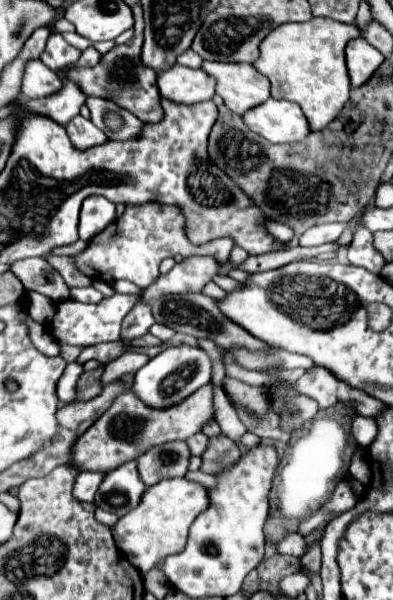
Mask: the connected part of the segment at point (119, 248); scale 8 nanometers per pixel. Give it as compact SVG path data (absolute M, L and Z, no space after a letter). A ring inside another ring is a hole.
M148 202L146 206L128 206L122 218L110 224L98 238L88 242L88 248L74 256L78 270L82 270L88 278L100 282L116 282L130 280L140 288L148 288L160 276L158 266L164 258L174 256L210 256L220 266L230 262L230 250L234 246L232 238L220 238L220 242L206 242L194 246L184 232L184 216L174 210L174 206L162 206L158 202Z

